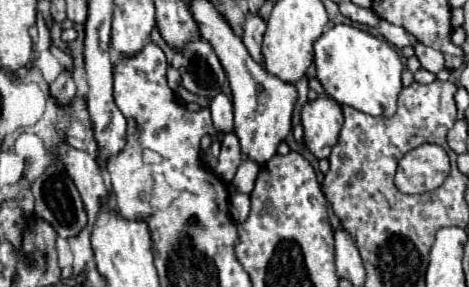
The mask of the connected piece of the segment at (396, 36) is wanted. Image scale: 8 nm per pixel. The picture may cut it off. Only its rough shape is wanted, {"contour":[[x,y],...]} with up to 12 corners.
{"contour":[[380,21],[378,31],[388,43],[402,49],[418,43],[404,27]]}

